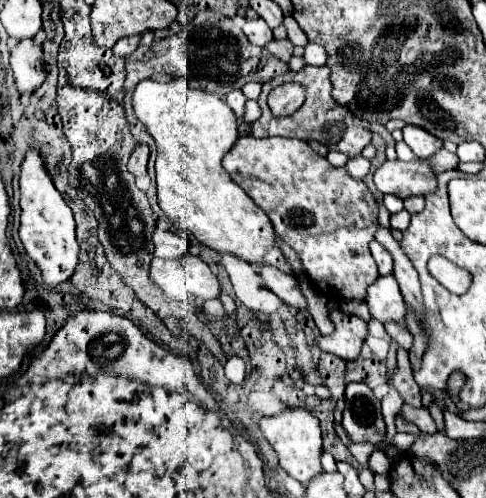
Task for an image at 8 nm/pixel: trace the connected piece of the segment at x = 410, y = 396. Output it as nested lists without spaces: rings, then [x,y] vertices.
[[[398,347],[398,371],[392,375],[392,385],[394,389],[402,395],[404,403],[412,407],[422,407],[422,397],[420,397],[420,387],[416,385],[408,361],[408,351]]]

